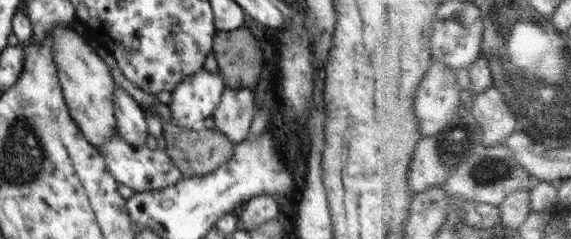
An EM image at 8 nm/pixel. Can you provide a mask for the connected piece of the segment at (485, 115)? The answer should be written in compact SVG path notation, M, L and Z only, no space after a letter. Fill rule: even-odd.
M490 88L488 92L476 95L473 113L483 129L485 146L504 145L518 132L518 118L498 88Z

